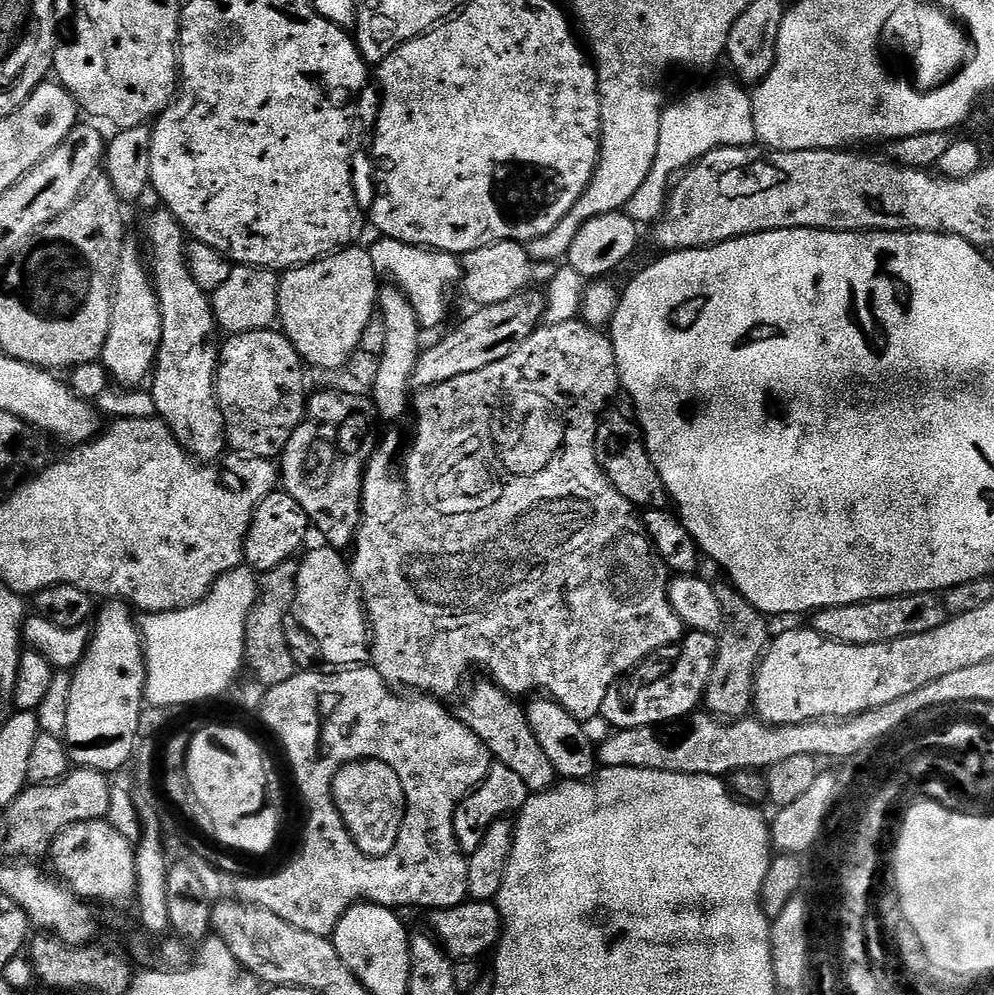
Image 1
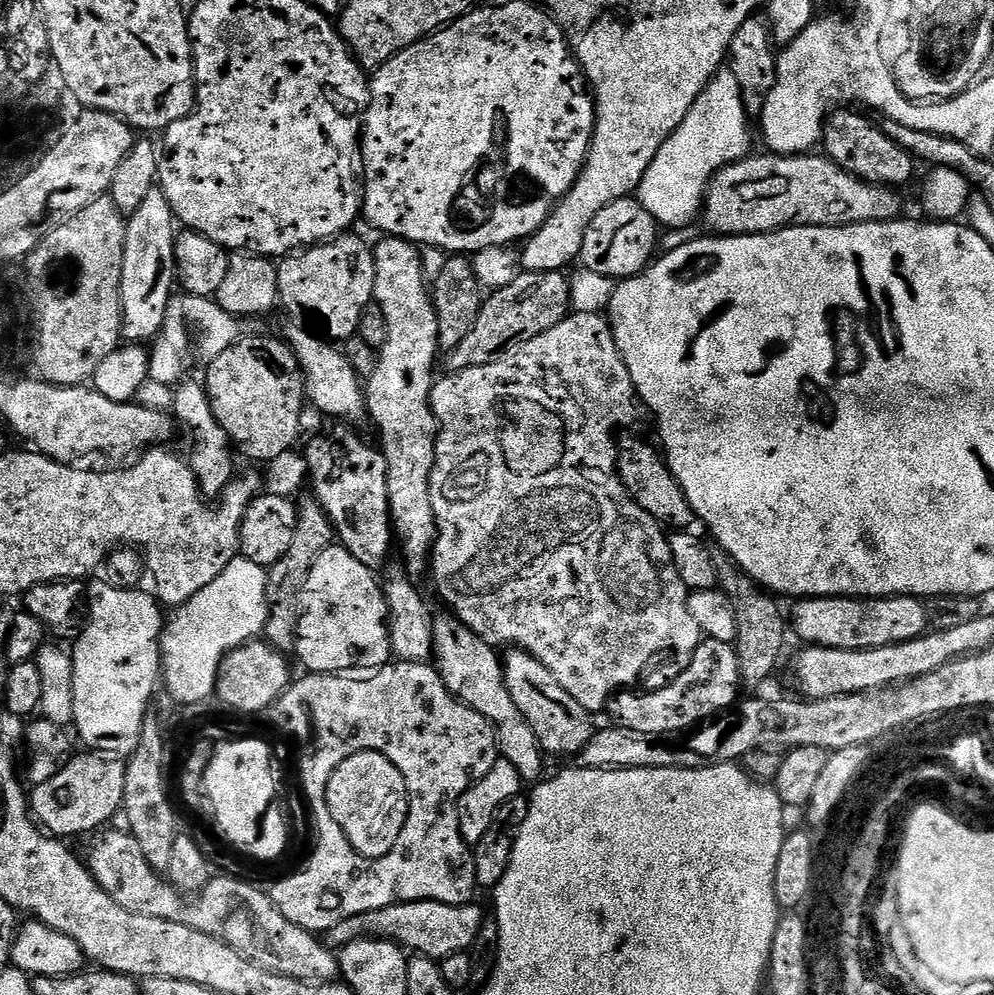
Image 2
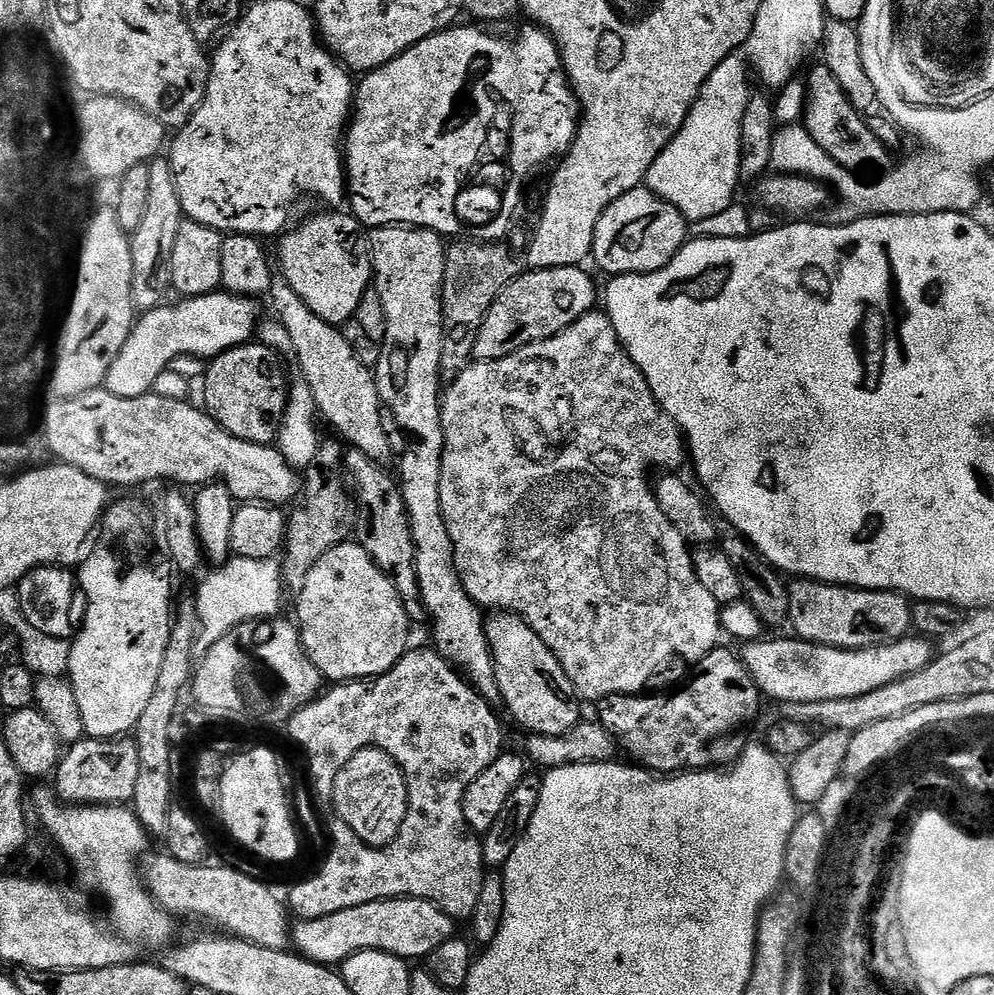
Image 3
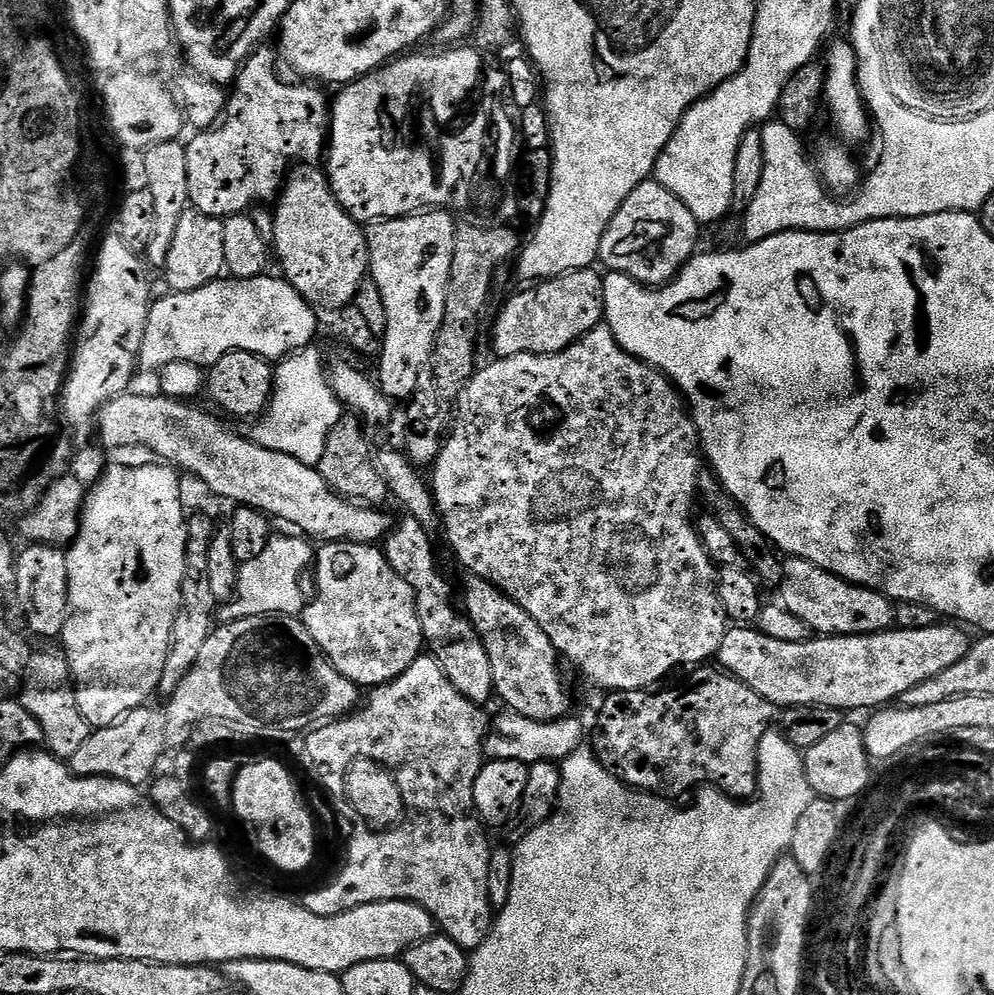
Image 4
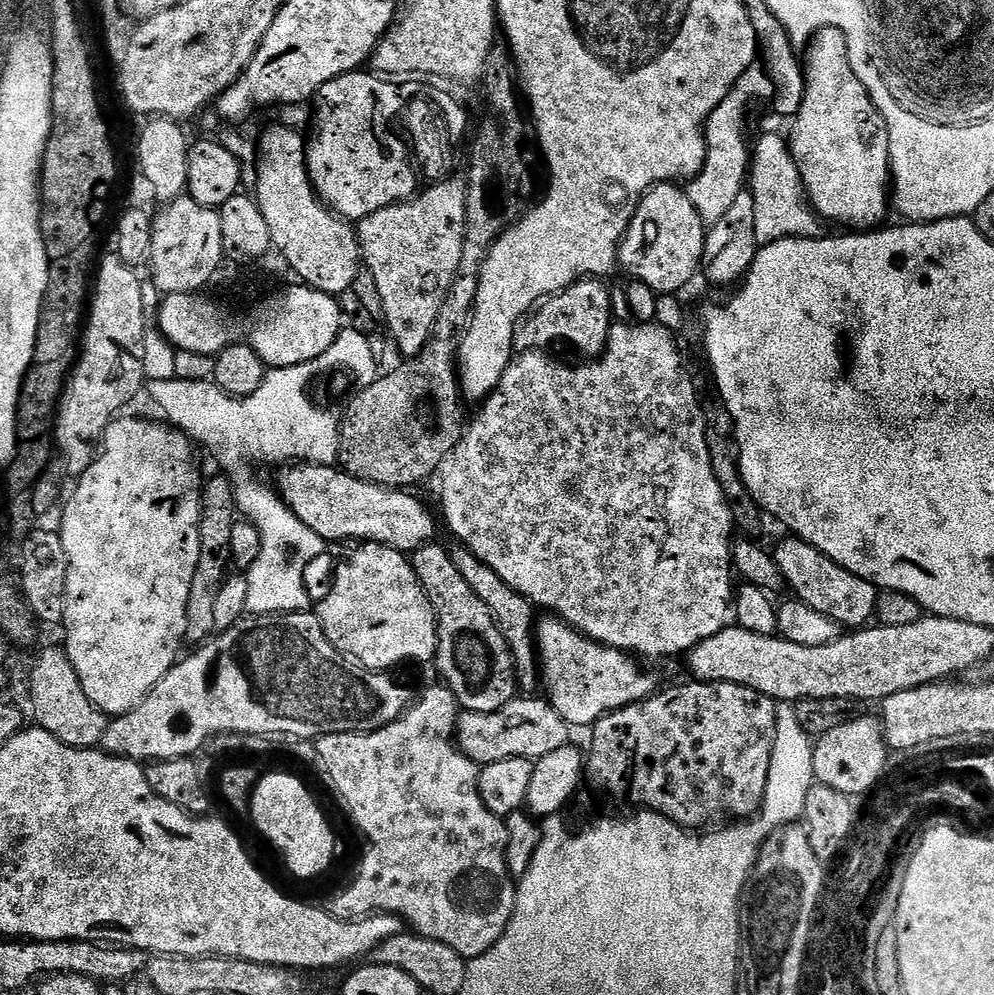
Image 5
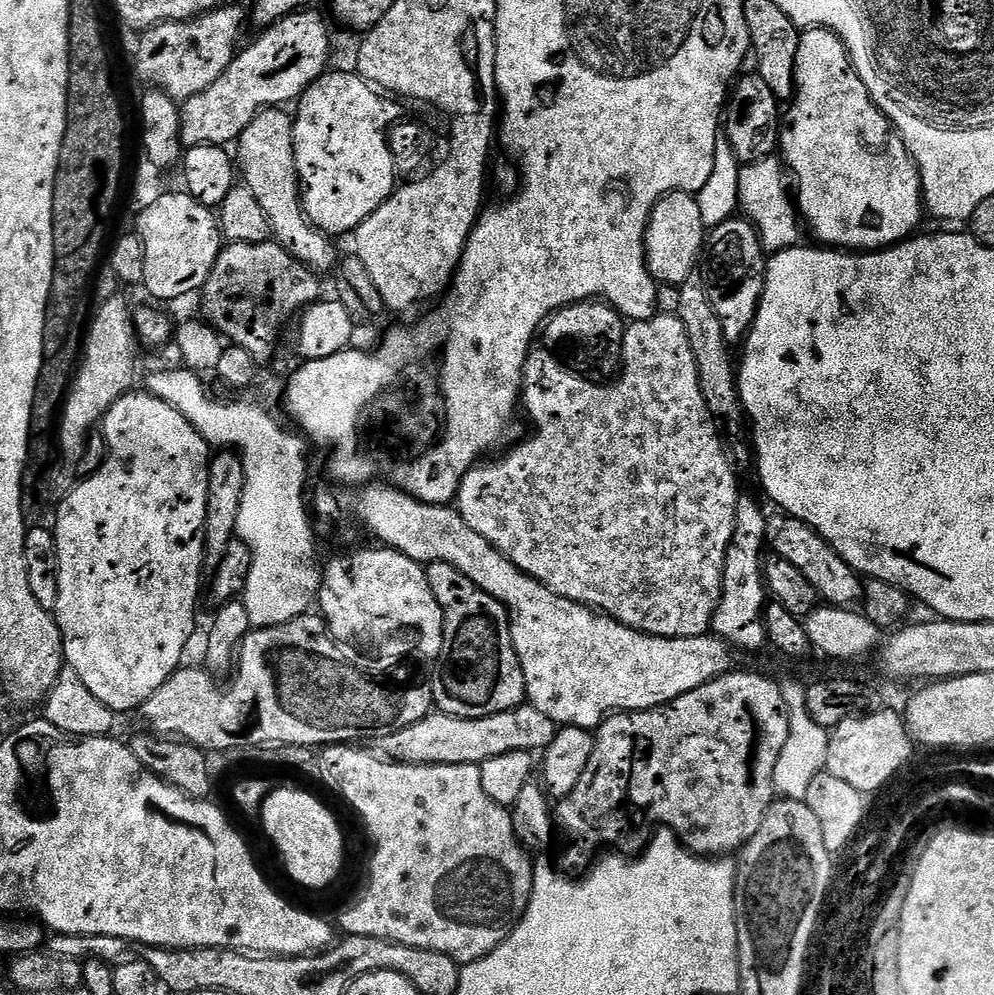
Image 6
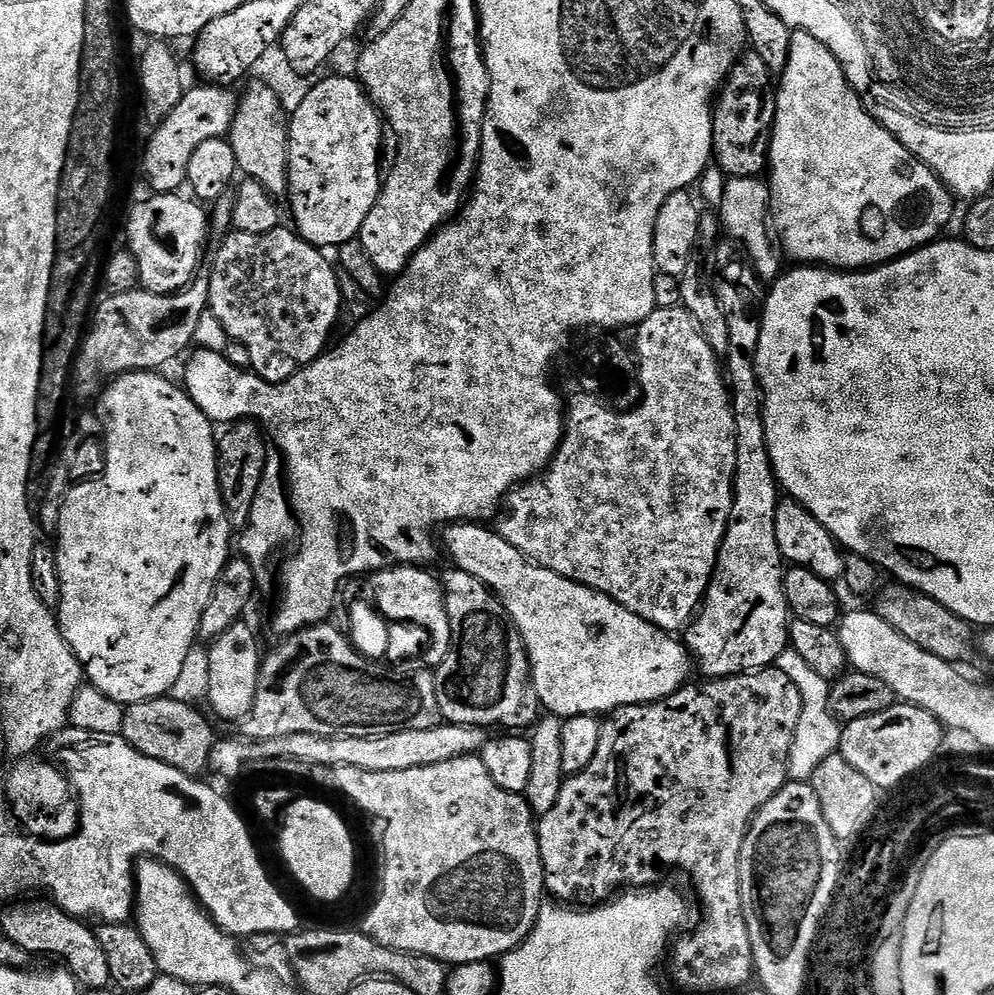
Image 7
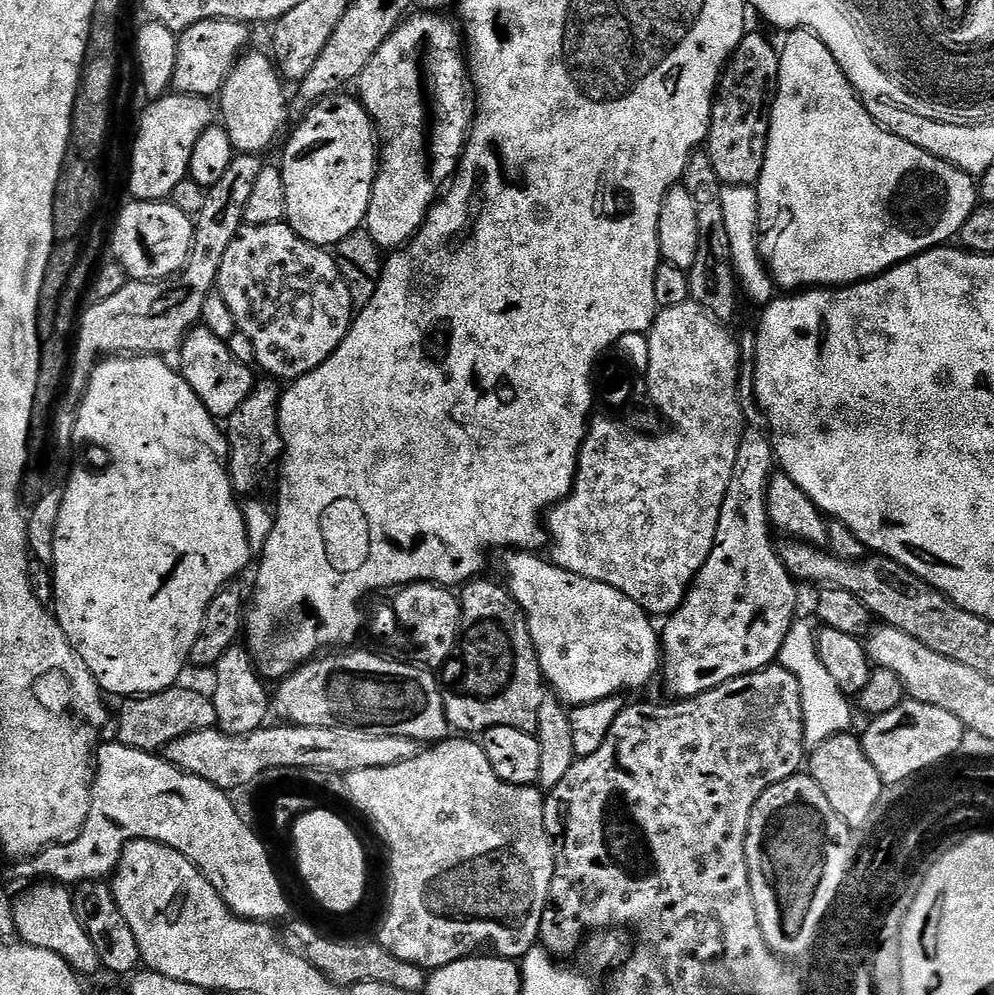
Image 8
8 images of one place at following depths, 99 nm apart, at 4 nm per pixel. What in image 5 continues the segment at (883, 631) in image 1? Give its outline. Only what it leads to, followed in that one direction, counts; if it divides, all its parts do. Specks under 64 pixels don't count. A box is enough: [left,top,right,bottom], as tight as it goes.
[774,539,878,630]

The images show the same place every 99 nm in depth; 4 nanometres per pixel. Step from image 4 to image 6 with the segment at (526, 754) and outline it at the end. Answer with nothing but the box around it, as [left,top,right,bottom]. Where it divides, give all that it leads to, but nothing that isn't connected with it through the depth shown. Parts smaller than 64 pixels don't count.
[383,703,558,765]

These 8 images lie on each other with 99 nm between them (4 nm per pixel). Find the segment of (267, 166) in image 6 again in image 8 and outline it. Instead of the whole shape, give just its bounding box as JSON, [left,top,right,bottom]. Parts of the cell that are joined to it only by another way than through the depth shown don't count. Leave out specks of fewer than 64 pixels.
[218,50,288,157]

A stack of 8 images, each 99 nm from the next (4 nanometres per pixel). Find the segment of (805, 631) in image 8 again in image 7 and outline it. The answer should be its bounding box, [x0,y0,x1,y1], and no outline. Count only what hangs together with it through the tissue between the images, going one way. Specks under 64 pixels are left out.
[775,650,842,782]

